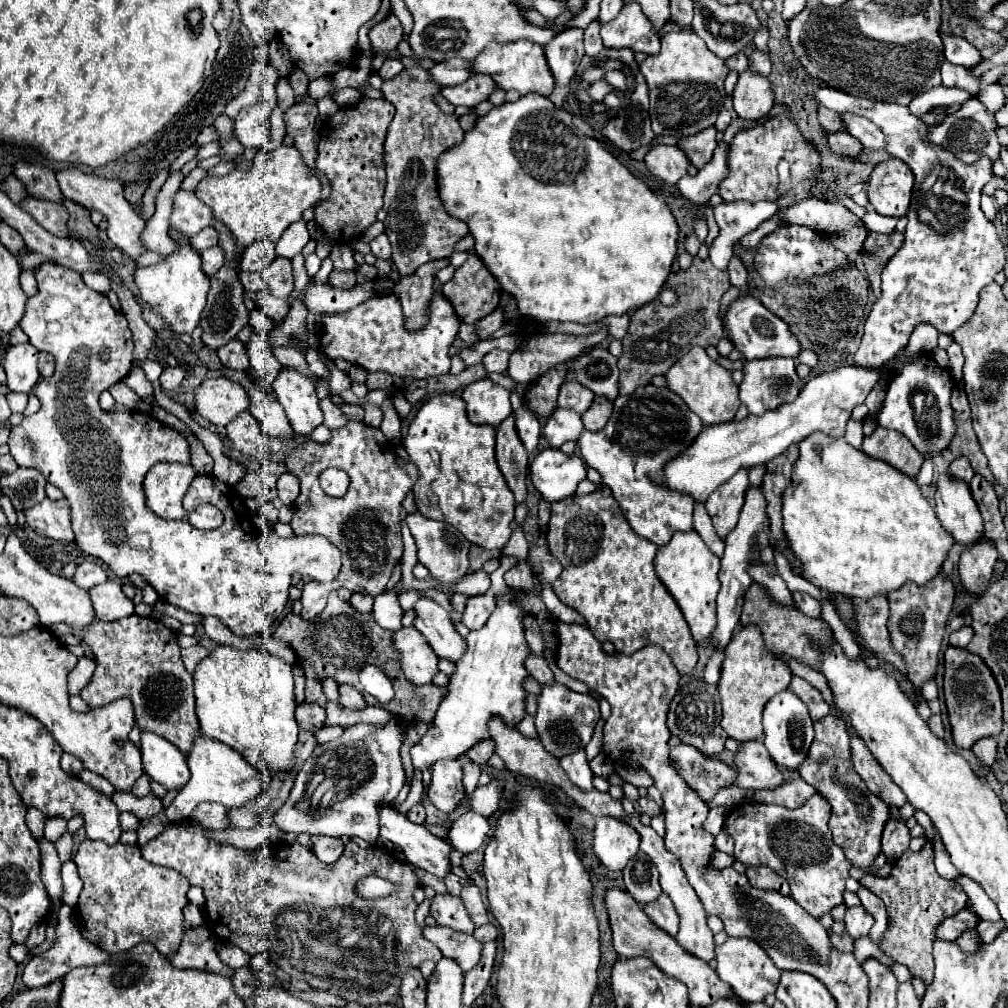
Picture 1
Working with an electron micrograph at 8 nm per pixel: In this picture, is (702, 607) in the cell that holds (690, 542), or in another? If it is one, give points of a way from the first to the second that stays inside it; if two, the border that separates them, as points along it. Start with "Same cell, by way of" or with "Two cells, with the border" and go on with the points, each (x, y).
Same cell, by way of (688, 576)

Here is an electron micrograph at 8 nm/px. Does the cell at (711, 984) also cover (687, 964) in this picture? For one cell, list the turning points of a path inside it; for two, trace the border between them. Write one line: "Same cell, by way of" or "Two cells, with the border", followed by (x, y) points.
Same cell, by way of (712, 976)

